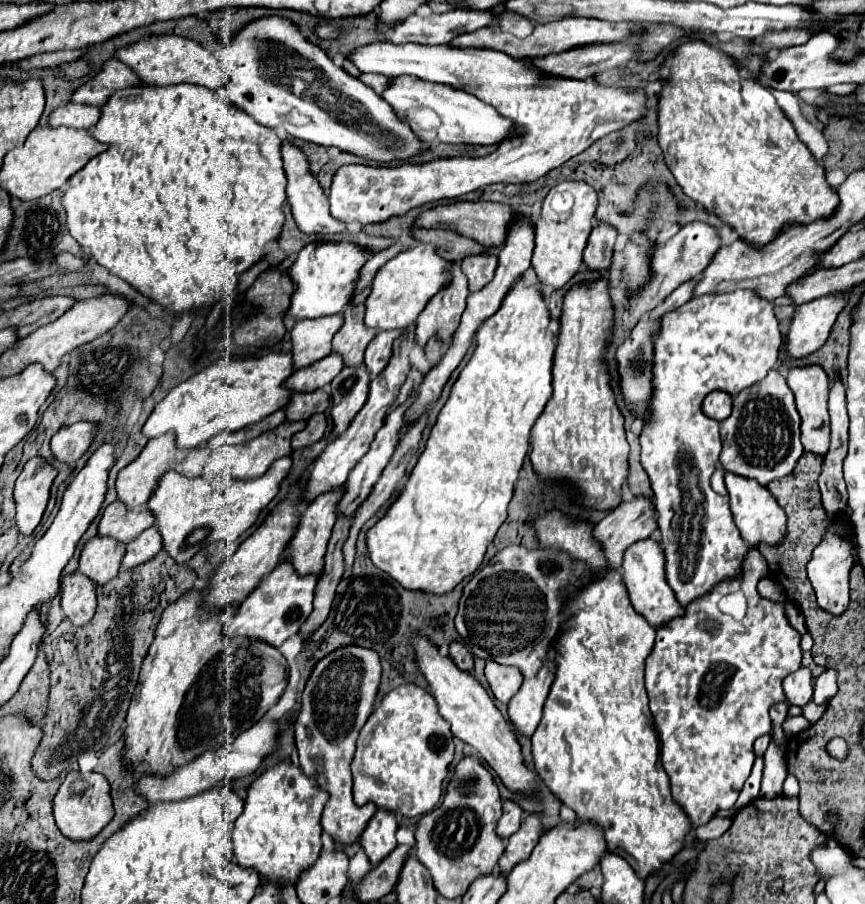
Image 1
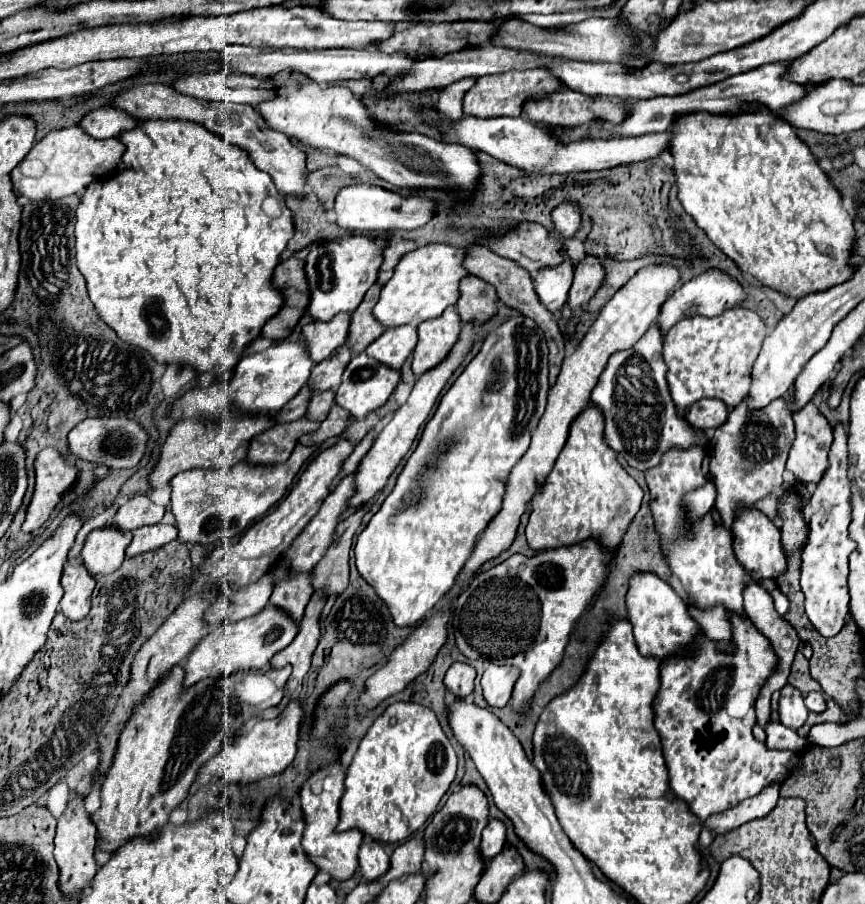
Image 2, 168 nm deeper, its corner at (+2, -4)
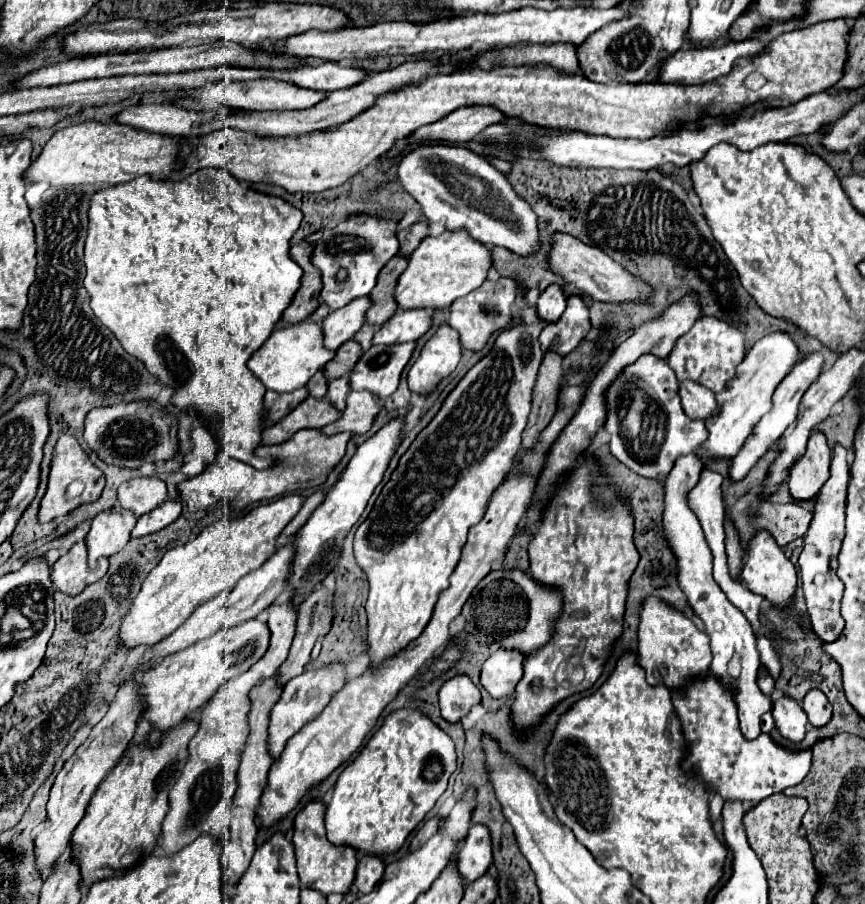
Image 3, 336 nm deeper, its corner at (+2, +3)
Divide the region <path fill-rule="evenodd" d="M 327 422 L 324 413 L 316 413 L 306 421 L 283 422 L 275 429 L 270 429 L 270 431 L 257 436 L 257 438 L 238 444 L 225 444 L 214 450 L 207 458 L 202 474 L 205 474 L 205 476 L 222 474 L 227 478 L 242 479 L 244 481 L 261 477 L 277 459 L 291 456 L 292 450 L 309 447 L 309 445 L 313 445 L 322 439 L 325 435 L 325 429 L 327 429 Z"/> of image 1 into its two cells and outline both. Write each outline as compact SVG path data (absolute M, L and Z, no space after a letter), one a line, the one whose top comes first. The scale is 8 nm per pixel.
M316 413L306 420L305 430L297 432L291 439L292 450L299 450L317 443L325 435L327 422L324 413Z
M286 421L275 427L275 429L270 429L270 431L257 436L257 438L238 444L225 444L219 449L214 450L210 457L207 458L202 474L205 474L205 476L222 474L222 476L227 478L242 479L244 481L261 477L261 475L264 475L269 470L274 461L291 456L291 439L297 432L305 430L305 427L306 421Z

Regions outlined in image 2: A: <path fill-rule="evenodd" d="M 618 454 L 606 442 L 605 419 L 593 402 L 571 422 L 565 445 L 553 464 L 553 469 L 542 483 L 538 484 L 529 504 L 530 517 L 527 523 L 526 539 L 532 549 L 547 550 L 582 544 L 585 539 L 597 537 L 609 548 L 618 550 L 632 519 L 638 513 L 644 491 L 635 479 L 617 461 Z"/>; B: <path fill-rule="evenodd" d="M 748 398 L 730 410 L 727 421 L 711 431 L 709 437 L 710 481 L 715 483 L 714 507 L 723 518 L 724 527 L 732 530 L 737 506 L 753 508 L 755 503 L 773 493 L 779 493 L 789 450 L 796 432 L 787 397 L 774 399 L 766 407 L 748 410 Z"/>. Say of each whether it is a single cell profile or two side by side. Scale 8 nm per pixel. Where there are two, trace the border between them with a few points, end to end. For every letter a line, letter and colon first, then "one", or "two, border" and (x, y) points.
A: one
B: one

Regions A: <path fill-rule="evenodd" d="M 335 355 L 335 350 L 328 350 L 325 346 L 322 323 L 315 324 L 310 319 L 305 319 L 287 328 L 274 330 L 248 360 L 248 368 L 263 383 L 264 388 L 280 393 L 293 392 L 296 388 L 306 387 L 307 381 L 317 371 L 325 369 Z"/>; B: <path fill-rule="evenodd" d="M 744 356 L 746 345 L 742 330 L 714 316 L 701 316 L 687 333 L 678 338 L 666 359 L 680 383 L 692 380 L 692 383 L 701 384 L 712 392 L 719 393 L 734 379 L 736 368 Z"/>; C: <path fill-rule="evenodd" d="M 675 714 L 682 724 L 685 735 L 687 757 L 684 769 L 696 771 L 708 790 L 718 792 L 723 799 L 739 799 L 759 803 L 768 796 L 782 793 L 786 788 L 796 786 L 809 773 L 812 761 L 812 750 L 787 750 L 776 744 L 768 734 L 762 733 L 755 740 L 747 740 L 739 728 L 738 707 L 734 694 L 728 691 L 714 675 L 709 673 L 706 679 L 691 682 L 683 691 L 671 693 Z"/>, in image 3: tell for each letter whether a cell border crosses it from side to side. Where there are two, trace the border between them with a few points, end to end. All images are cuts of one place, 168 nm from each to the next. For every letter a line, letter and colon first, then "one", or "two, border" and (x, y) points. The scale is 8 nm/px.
A: one
B: one
C: one

